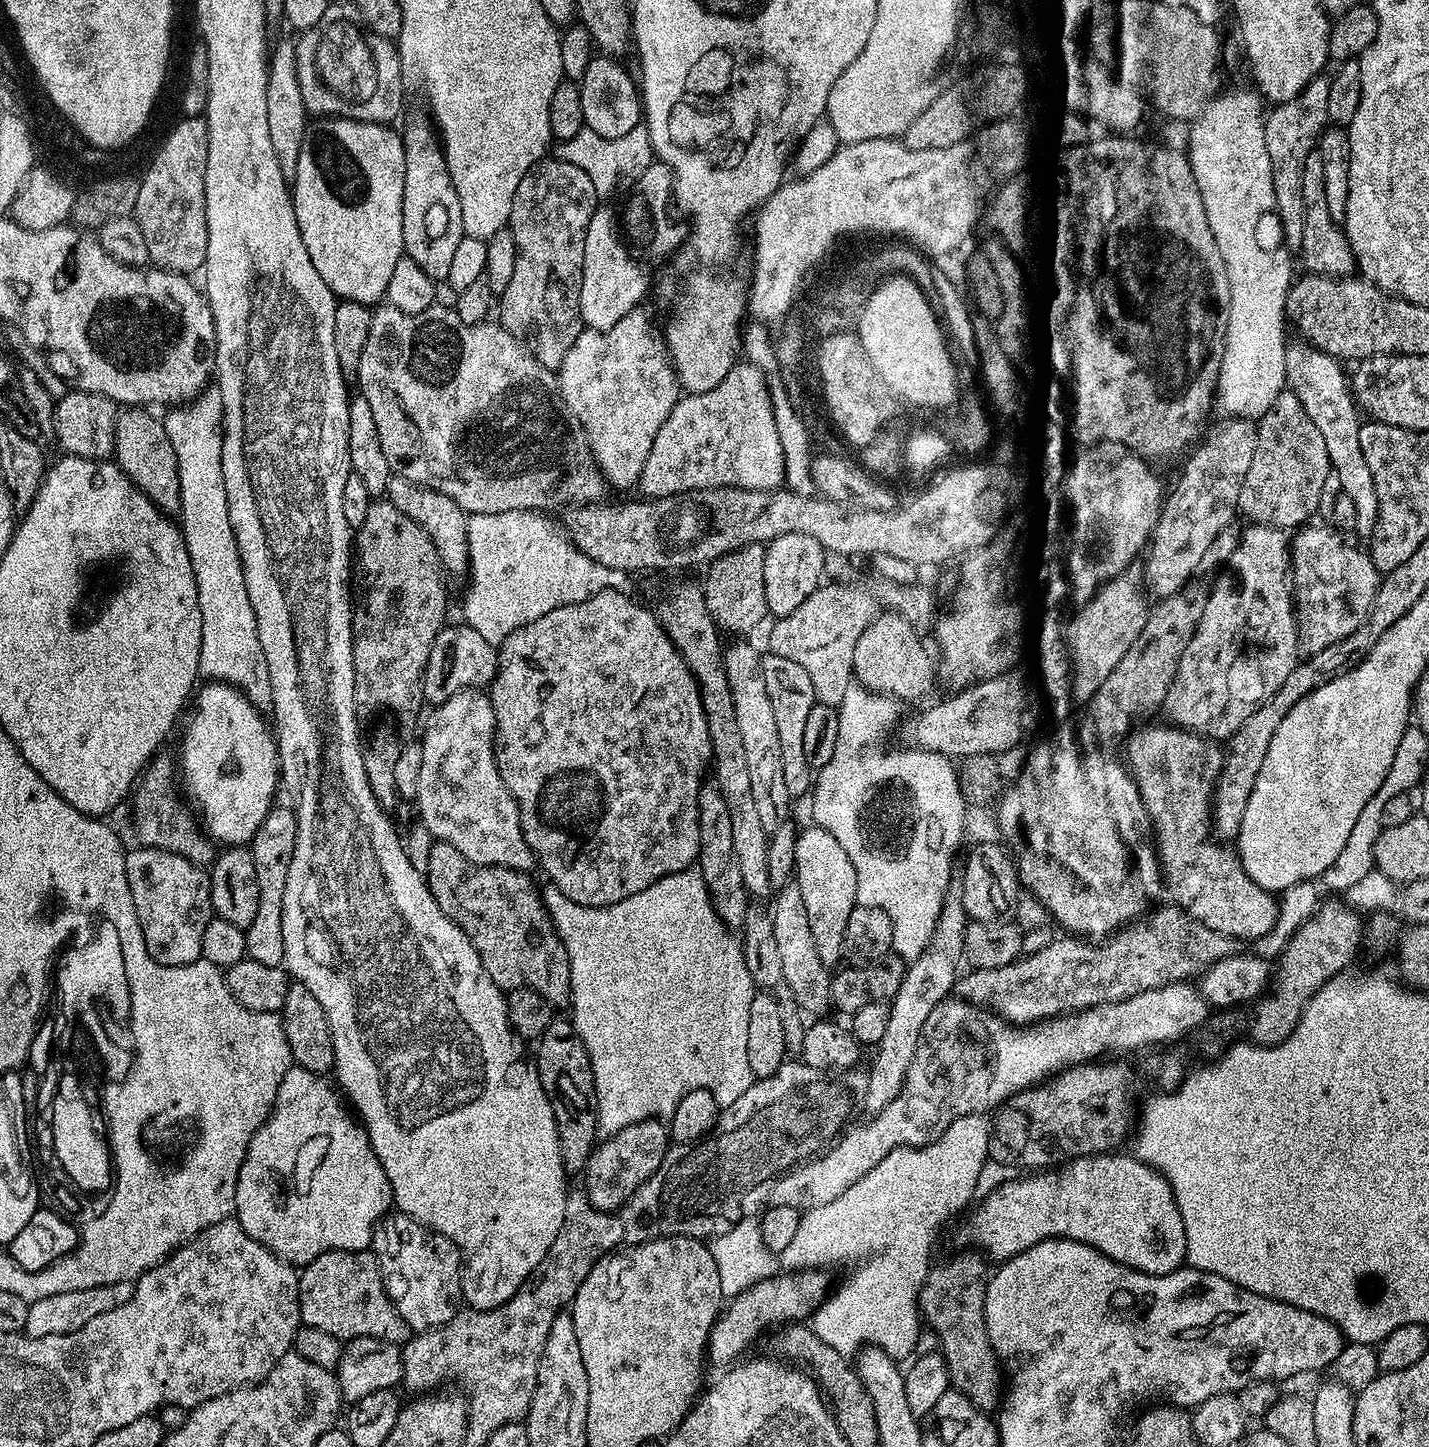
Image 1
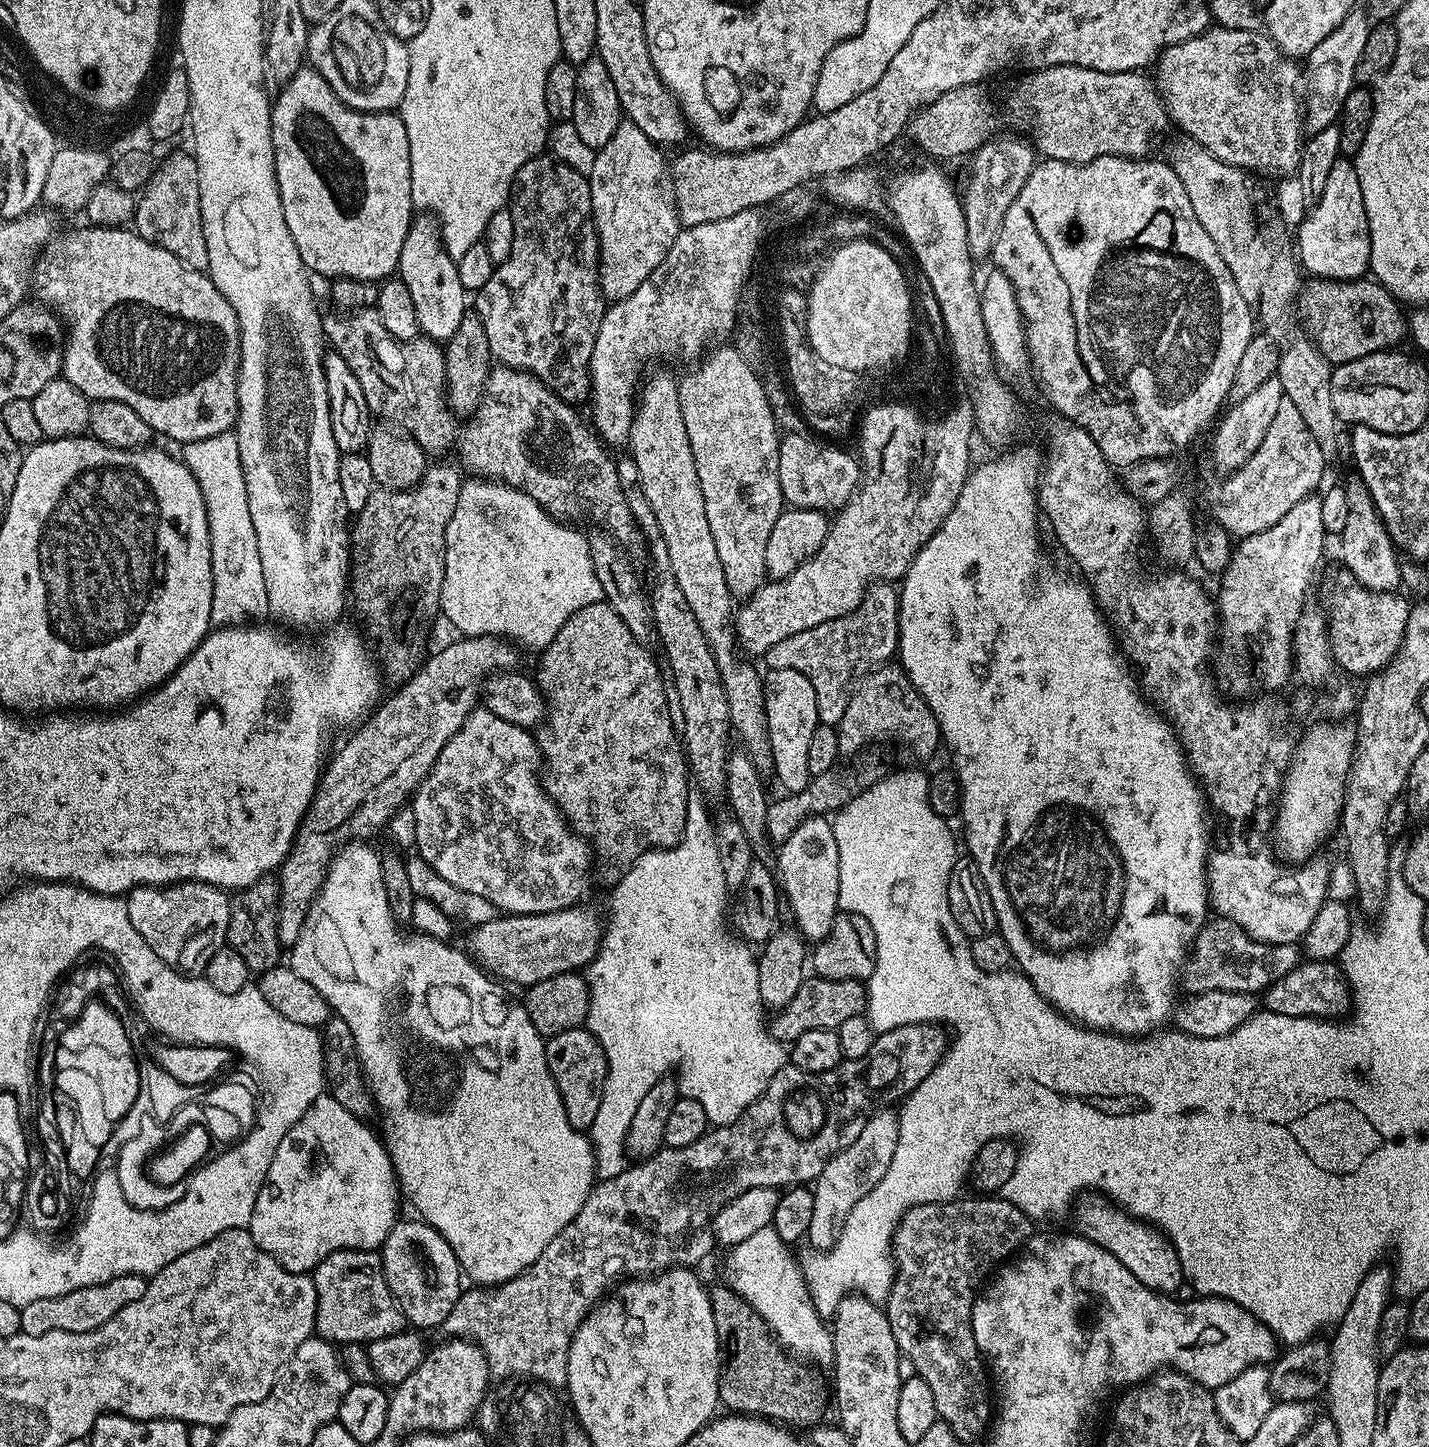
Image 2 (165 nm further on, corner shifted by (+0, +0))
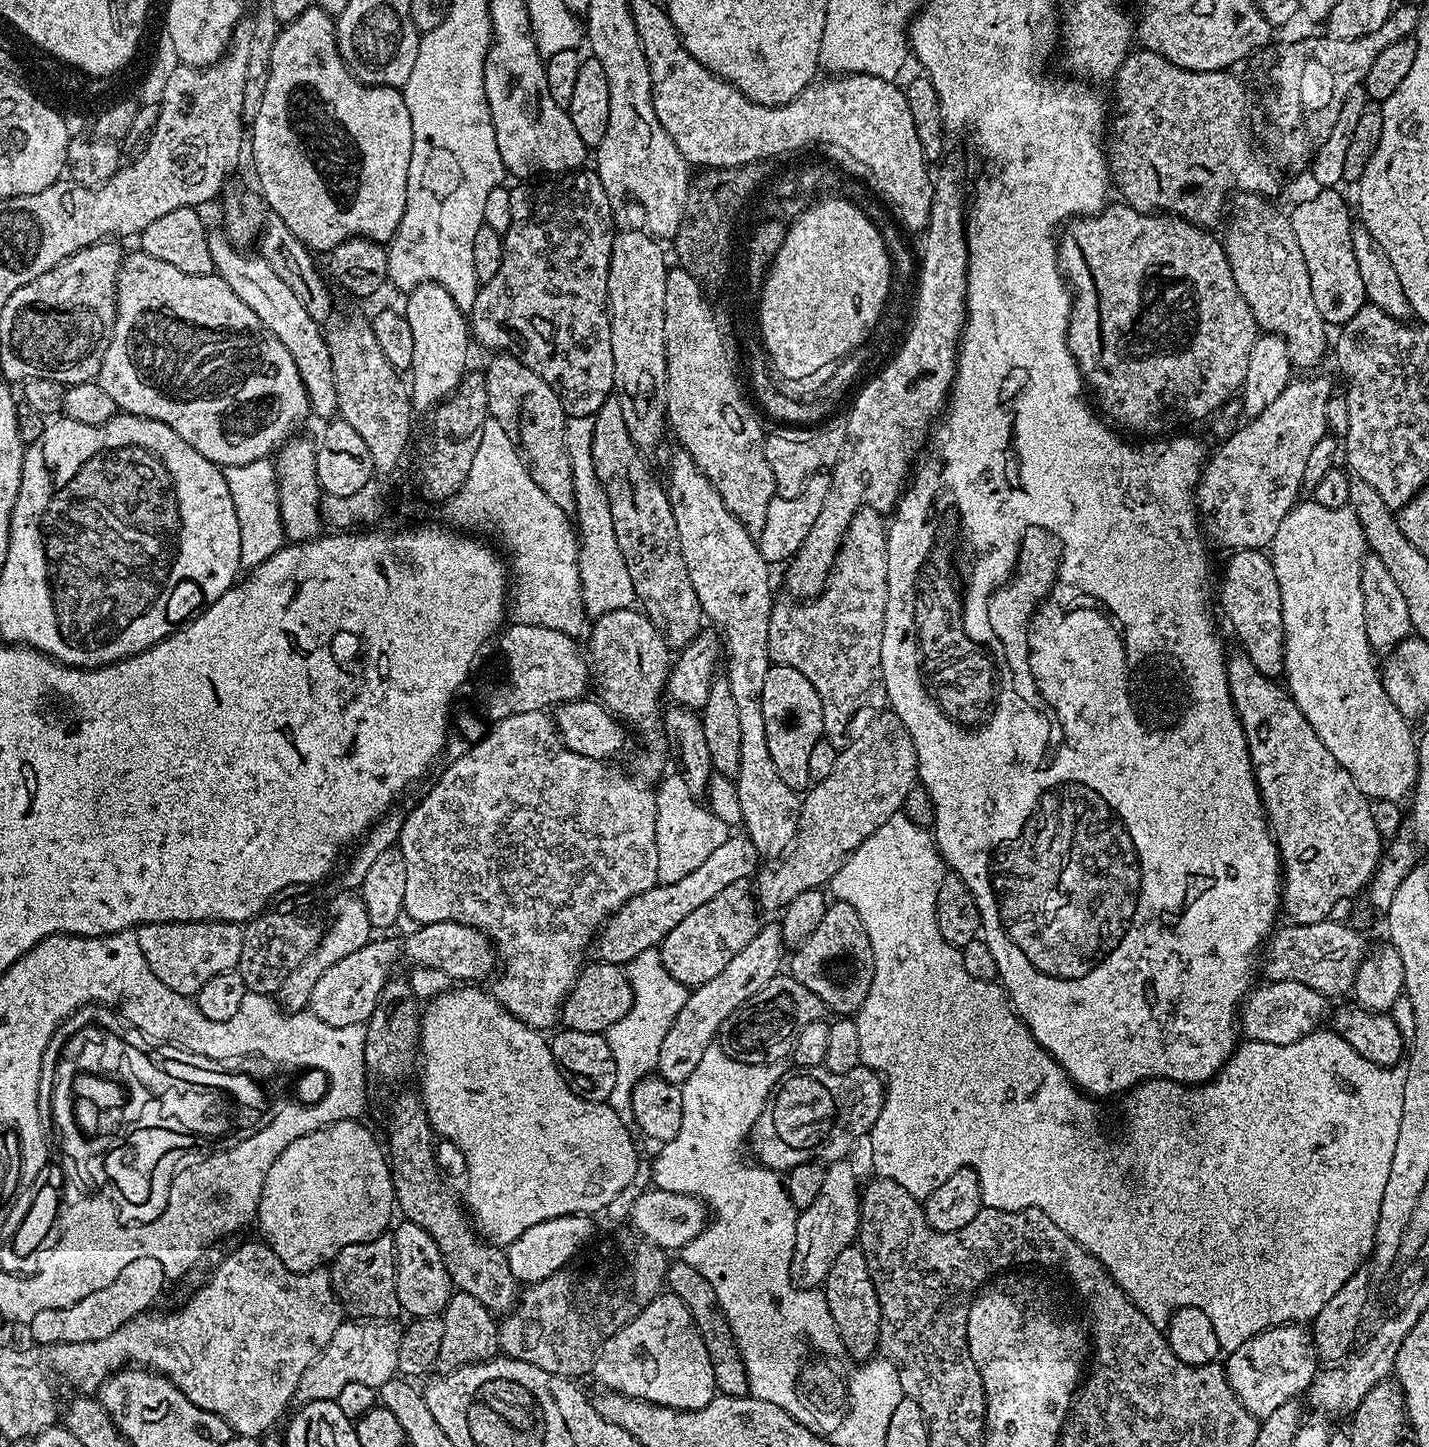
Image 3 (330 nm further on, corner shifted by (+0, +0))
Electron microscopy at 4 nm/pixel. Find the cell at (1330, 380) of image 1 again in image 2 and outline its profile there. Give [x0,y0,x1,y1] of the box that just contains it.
[1338,478,1401,592]

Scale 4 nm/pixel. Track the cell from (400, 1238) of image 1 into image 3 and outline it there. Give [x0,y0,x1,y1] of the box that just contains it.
[392,1220,454,1318]

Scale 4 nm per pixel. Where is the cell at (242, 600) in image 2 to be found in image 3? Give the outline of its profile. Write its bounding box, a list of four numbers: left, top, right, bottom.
[223,458,286,570]

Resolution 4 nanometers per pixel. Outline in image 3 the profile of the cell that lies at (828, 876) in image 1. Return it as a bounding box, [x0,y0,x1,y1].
[666,450,801,858]

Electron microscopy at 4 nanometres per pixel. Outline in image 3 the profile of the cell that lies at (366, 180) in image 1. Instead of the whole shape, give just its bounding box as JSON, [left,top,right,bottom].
[250,6,414,254]

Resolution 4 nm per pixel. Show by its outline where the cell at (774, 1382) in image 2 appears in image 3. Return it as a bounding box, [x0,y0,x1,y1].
[665,1260,749,1397]

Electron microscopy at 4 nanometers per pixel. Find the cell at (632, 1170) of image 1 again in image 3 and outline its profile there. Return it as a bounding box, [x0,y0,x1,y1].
[656,923,786,1085]

